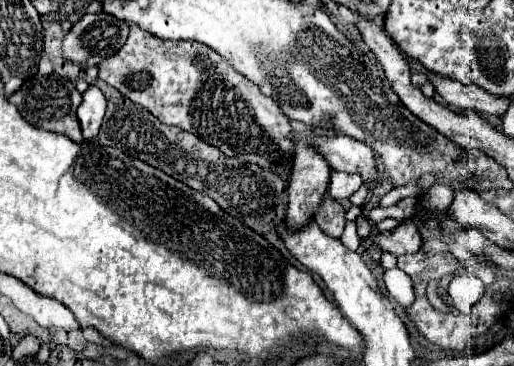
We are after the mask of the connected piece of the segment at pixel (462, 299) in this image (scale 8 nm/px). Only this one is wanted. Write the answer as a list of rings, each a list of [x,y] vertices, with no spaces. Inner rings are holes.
[[[474,274],[454,276],[448,286],[448,294],[452,296],[454,306],[458,306],[458,310],[462,314],[470,314],[474,304],[478,304],[482,300],[484,292],[486,292],[484,284]]]

